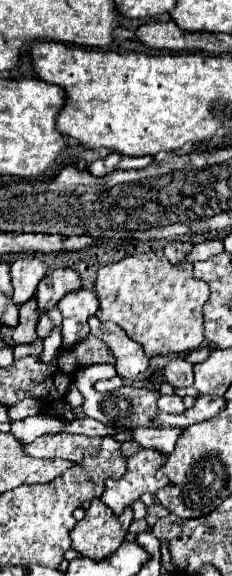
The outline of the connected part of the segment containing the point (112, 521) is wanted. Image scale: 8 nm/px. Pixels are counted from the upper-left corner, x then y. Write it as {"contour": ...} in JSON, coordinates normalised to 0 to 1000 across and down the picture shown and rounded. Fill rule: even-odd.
{"contour":[[[405,866],[362,901],[302,922],[310,953],[388,970],[457,970],[491,953],[517,950],[552,915],[569,908],[569,880],[500,898],[440,866]]]}

